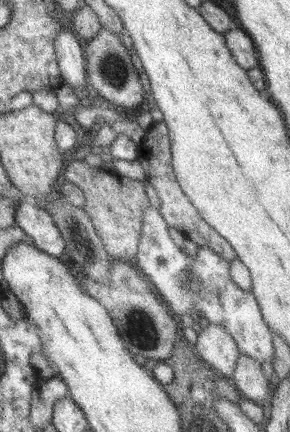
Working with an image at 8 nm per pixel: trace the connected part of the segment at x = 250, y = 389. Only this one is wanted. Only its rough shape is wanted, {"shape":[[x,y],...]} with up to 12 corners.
{"shape":[[240,354],[231,377],[243,398],[269,402],[270,381]]}

